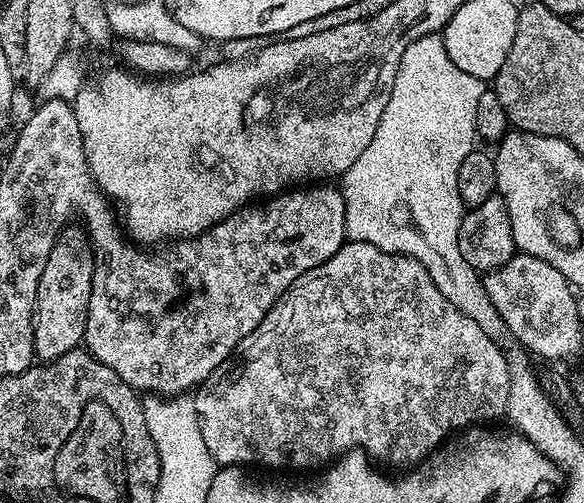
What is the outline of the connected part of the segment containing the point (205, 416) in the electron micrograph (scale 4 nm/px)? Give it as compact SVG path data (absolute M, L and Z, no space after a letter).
M347 241L325 263L313 267L296 279L242 345L230 357L226 357L203 380L203 384L194 390L195 414L199 416L205 447L209 447L215 464L219 467L264 465L267 469L315 469L318 465L326 466L351 449L358 449L370 454L380 466L392 465L395 468L392 470L407 471L426 461L456 431L475 427L480 423L494 422L491 421L494 417L502 418L506 414L511 367L507 364L506 352L502 348L499 350L499 345L496 338L481 331L481 327L477 327L477 323L473 323L469 315L453 307L453 303L449 303L445 295L441 295L429 271L415 257L407 257L403 253L386 253L369 243Z

